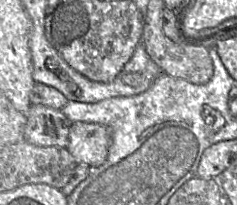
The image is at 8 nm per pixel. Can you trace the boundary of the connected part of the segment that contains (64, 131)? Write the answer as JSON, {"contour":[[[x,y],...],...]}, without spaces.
{"contour":[[[32,104],[26,118],[25,138],[29,143],[67,148],[72,123],[61,110]]]}

